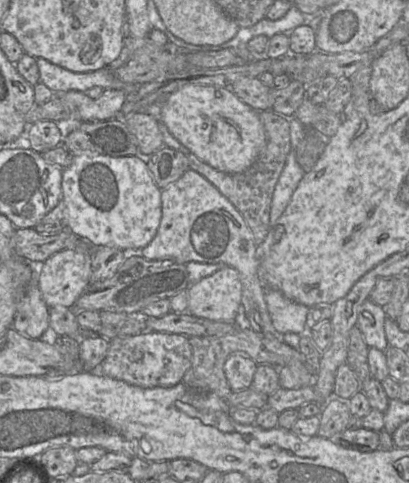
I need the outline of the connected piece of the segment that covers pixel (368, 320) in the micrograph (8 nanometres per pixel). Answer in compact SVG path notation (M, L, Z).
M369 299L359 308L356 327L363 334L369 348L376 348L383 352L389 348L384 329L386 319L387 315L383 307Z

